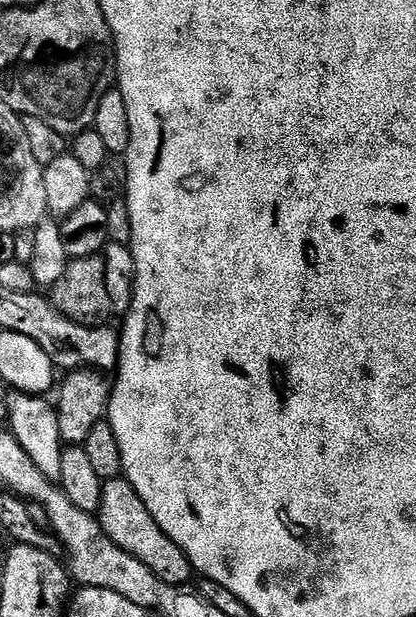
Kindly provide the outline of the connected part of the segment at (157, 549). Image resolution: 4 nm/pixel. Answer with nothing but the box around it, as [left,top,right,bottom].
[99,479,195,587]

